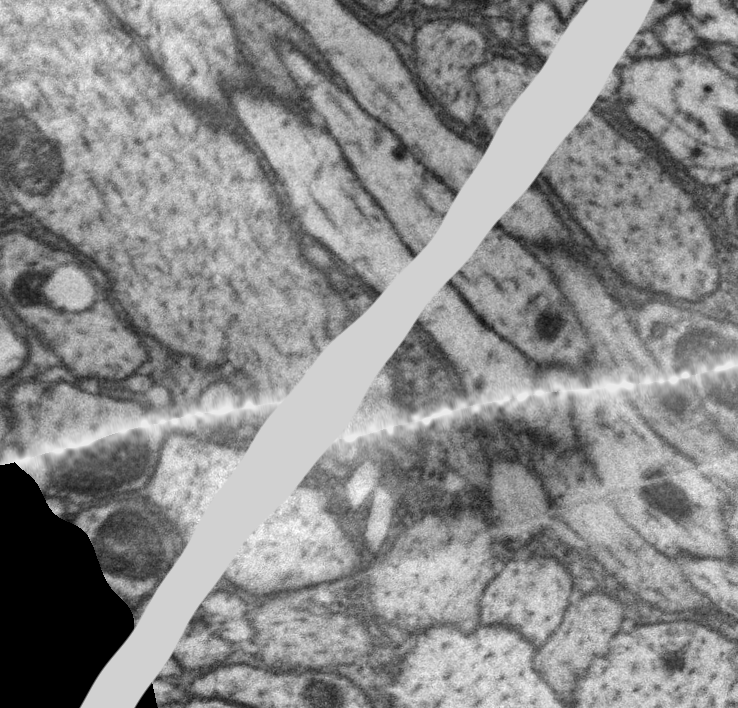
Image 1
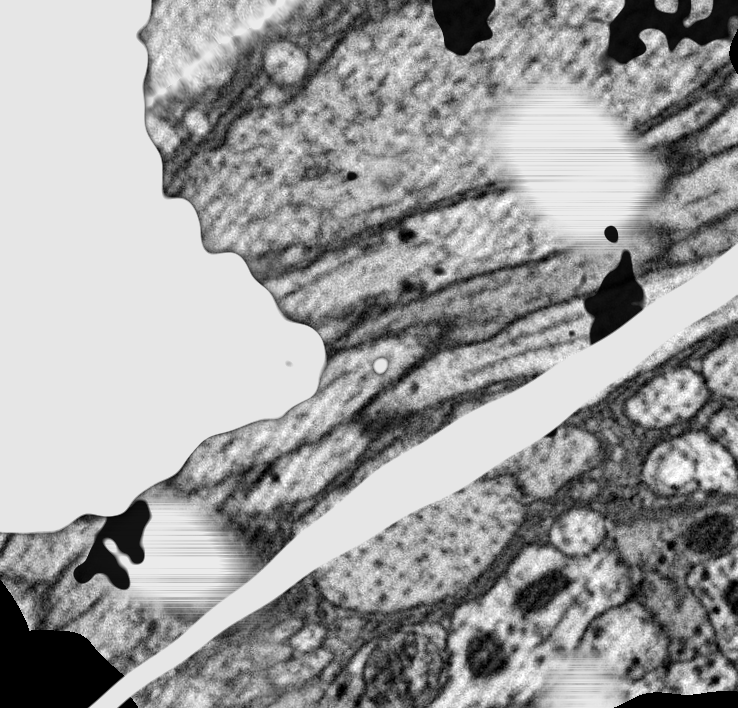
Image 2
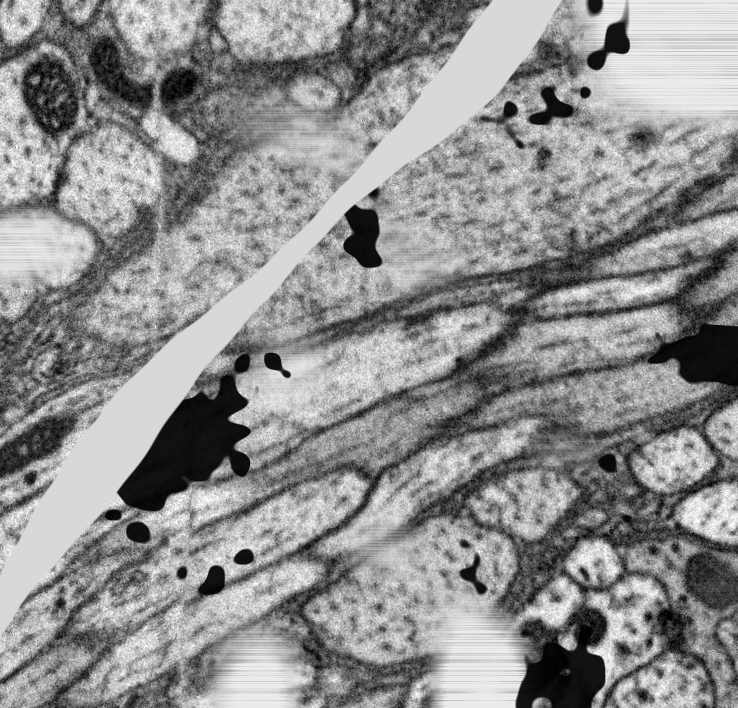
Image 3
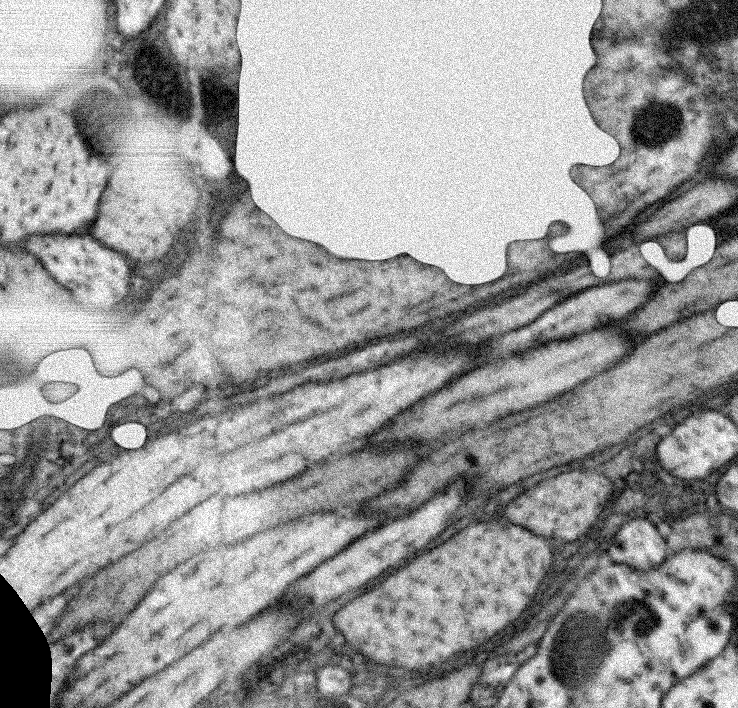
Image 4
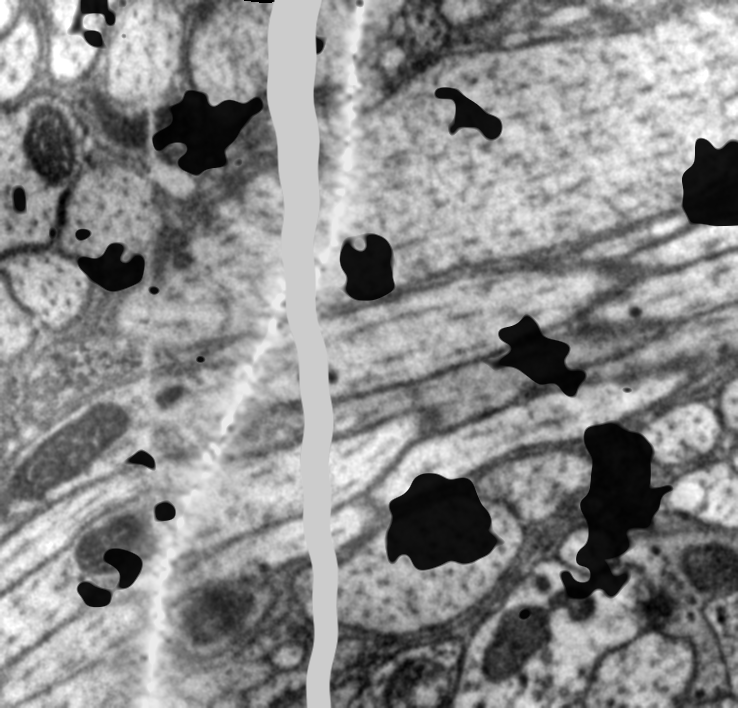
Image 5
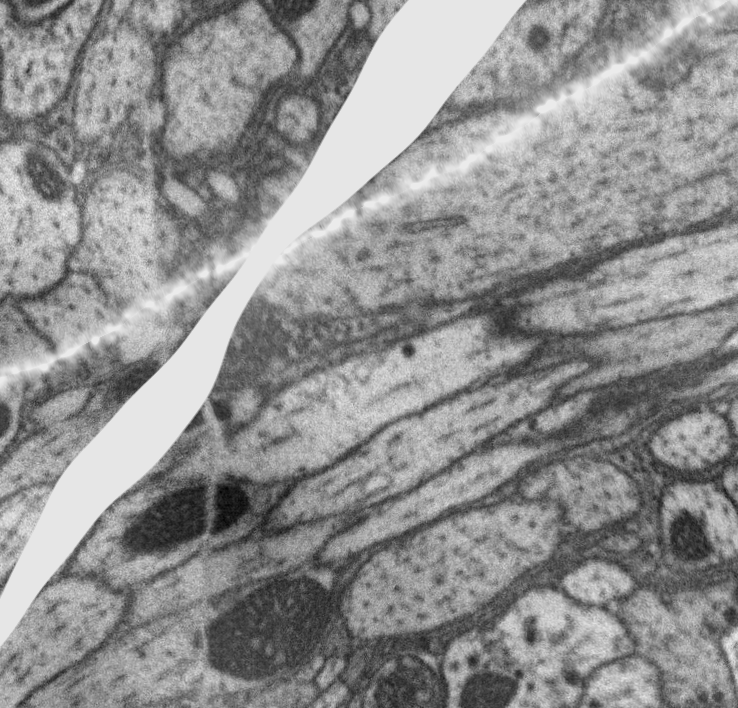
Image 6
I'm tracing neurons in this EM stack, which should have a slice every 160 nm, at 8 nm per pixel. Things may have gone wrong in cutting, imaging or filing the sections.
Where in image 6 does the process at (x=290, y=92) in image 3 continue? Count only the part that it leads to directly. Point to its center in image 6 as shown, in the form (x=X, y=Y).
(x=299, y=117)

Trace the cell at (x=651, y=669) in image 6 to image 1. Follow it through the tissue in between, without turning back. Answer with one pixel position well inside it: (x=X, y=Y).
(x=673, y=29)

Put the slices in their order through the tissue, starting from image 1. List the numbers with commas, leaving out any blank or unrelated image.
1, 6, 2, 5, 3, 4

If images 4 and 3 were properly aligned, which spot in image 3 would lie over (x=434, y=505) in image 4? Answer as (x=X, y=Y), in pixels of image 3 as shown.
(x=392, y=498)

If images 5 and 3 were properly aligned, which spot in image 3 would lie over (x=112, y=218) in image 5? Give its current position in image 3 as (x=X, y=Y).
(x=122, y=198)

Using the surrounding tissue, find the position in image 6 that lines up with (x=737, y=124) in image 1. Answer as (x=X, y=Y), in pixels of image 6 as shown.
(x=486, y=700)

